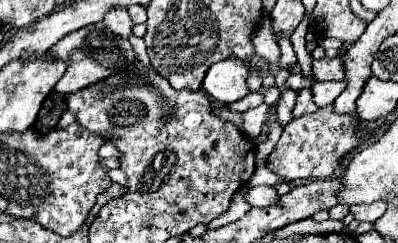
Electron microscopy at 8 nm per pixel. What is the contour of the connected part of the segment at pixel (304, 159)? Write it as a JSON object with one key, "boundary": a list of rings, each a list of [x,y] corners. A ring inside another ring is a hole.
{"boundary":[[[331,106],[319,108],[313,114],[303,114],[299,118],[293,118],[285,126],[275,150],[267,158],[267,168],[287,180],[327,178],[337,170],[339,158],[349,150],[353,150],[359,142],[361,142],[359,126],[351,122],[351,118],[335,114]]]}

